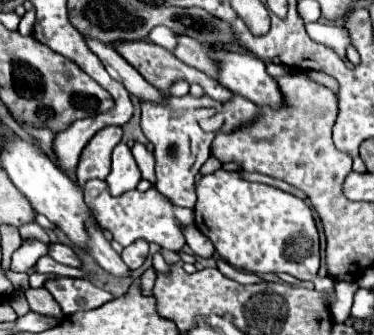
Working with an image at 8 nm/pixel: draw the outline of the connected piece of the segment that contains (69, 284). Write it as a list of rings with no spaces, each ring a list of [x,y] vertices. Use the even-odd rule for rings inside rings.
[[[57,277],[57,279],[47,281],[45,287],[57,299],[65,315],[87,311],[87,309],[97,309],[105,301],[113,299],[111,293],[95,287],[91,281],[85,281],[85,279]]]

